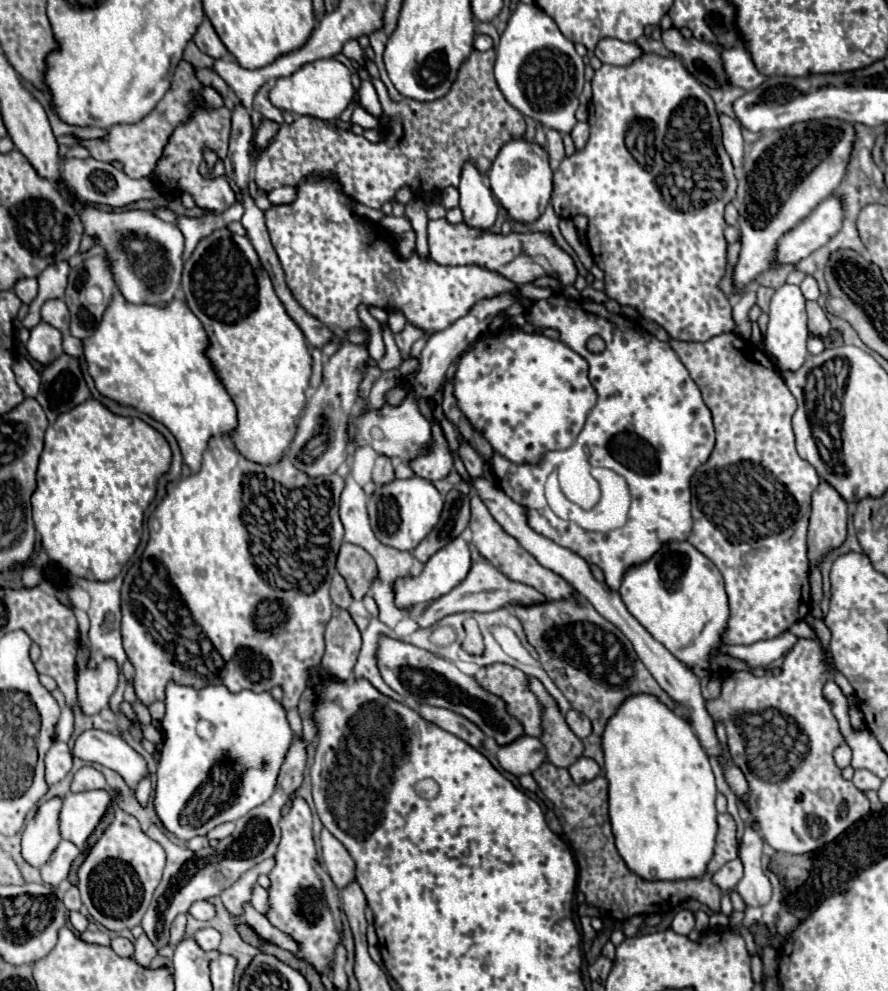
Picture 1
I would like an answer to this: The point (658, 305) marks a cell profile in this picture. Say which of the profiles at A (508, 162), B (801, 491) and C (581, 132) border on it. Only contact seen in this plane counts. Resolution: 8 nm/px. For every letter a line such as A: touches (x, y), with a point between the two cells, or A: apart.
A: touches (552, 184)
B: touches (700, 341)
C: touches (587, 138)

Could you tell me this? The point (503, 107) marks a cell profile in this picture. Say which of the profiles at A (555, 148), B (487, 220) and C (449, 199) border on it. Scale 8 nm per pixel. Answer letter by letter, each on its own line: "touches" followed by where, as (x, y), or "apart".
A: apart
B: touches (473, 167)
C: touches (448, 187)

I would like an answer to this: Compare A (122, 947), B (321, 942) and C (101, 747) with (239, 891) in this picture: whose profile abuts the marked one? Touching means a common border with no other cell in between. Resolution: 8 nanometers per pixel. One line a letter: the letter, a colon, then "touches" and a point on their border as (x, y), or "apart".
A: apart
B: touches (273, 868)
C: apart

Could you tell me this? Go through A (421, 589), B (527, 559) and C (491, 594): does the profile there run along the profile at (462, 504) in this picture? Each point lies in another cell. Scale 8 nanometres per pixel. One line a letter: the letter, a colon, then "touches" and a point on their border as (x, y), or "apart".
A: touches (442, 547)
B: touches (470, 512)
C: apart

